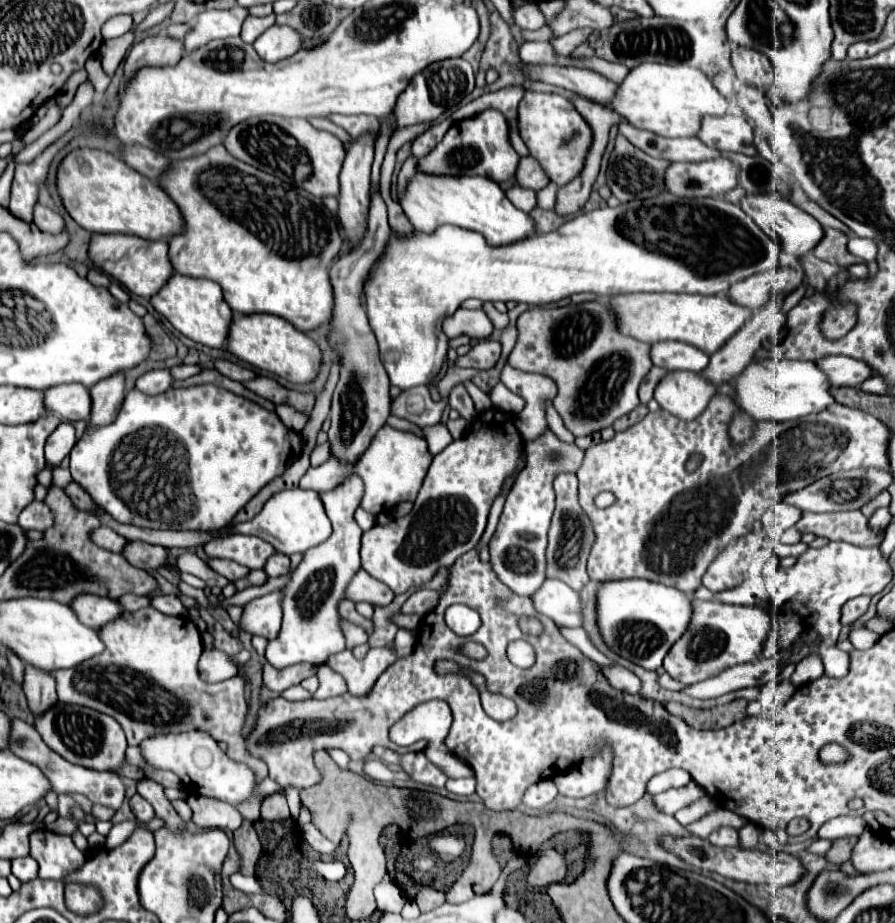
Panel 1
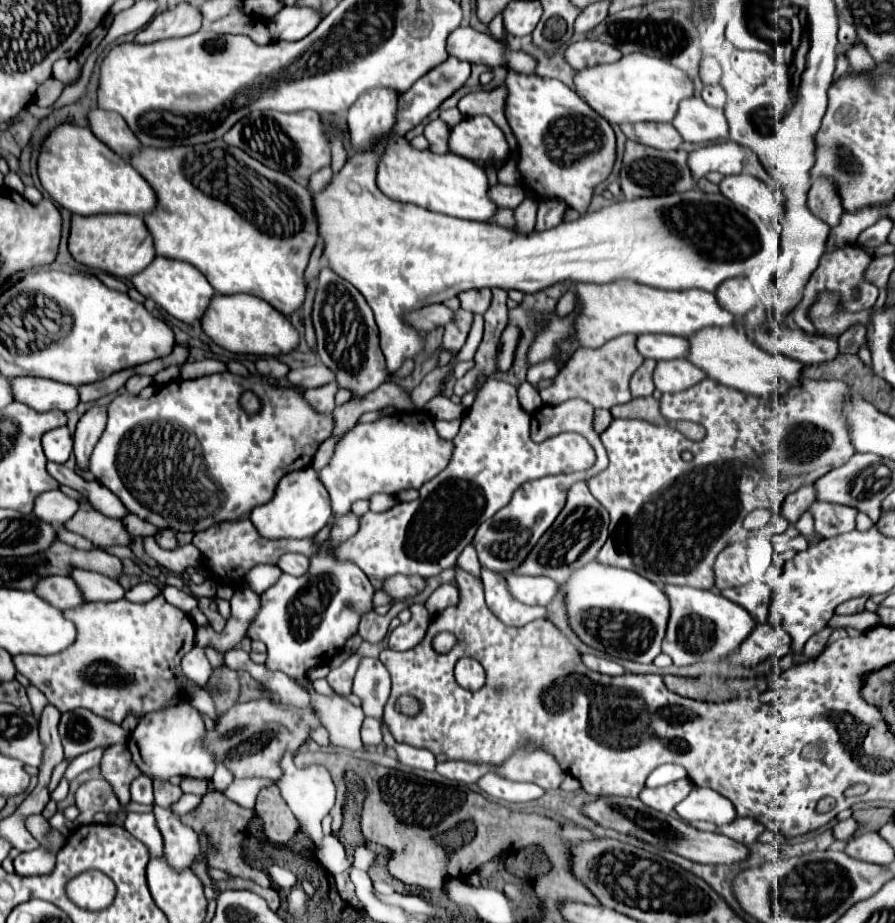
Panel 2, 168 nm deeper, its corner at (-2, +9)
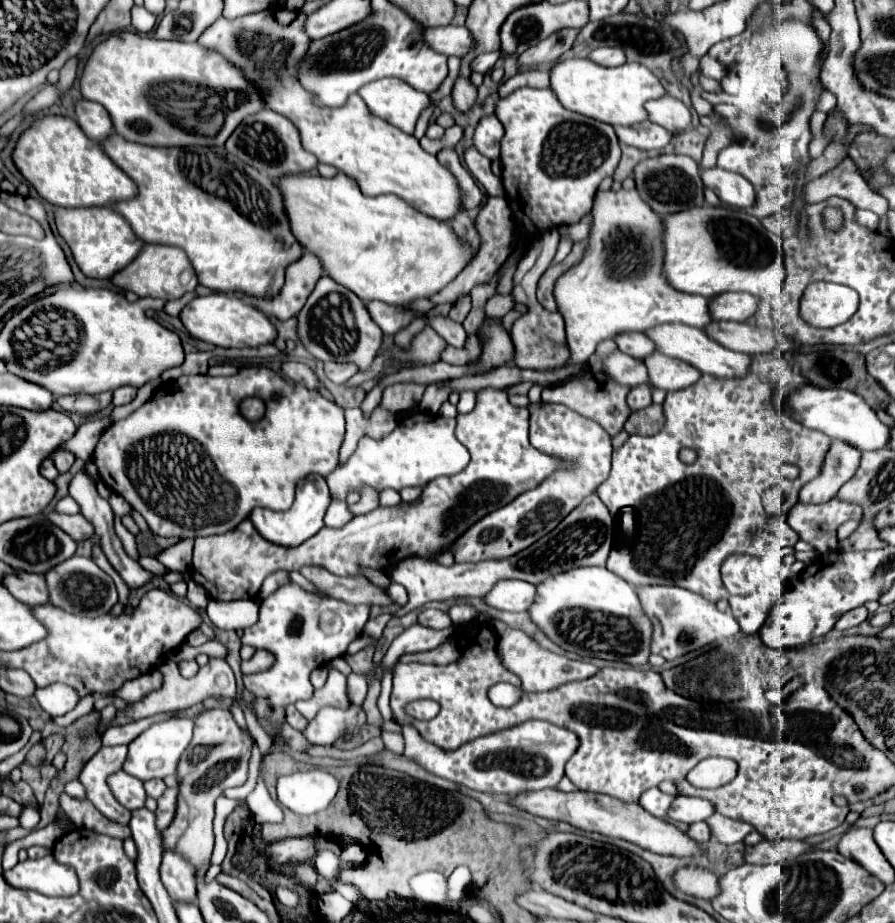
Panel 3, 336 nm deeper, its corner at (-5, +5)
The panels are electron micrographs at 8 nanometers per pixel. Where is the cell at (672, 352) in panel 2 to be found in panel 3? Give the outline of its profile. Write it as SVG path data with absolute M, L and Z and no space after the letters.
M622 332L620 336L614 336L614 342L620 352L638 360L644 360L648 354L656 350L652 340L648 340L642 332Z

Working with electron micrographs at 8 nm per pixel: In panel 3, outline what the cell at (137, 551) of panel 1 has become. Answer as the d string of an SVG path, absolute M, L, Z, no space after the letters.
M50 510L46 514L46 518L56 524L58 528L62 528L68 536L72 536L76 542L84 540L84 538L92 538L94 534L94 528L92 524L82 516L82 514L74 514L74 516L68 516L68 514L60 514L56 510Z

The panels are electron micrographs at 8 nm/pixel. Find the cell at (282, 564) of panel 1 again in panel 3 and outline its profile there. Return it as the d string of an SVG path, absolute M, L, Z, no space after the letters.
M304 566L300 572L310 582L314 582L316 588L346 604L366 604L380 608L394 604L386 590L378 588L376 584L370 584L364 576L336 576L328 570L322 570L320 566Z

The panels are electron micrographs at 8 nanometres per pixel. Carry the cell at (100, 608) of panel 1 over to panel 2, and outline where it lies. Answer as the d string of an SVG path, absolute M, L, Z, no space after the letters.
M49 576L49 580L41 580L41 584L37 584L35 592L45 596L49 604L61 610L71 610L87 602L83 596L83 590L69 576Z

